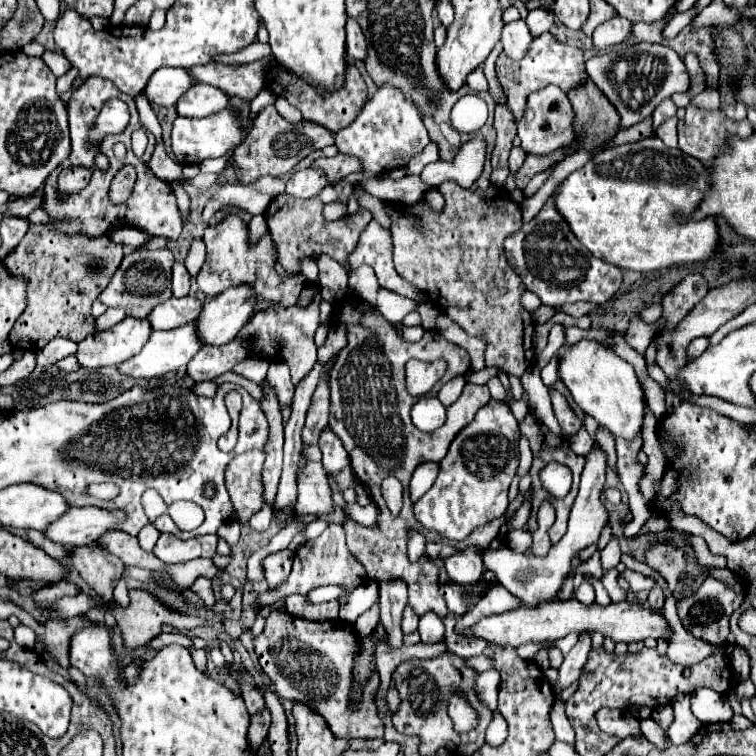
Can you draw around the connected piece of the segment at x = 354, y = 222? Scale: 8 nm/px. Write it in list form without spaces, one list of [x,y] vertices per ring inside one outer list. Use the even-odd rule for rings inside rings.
[[[287,192],[279,194],[271,200],[271,204],[265,210],[265,220],[269,226],[271,240],[275,244],[277,262],[285,268],[287,274],[299,274],[299,262],[305,258],[317,260],[321,254],[331,256],[347,270],[347,256],[351,254],[351,248],[355,248],[359,240],[359,232],[371,222],[369,210],[359,210],[353,216],[347,216],[337,222],[327,222],[323,218],[323,204],[319,200],[301,200]]]

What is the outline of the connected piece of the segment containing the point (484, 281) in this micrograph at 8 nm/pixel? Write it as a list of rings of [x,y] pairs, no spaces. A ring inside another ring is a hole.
[[[483,172],[473,188],[465,190],[453,182],[441,184],[437,190],[445,198],[445,206],[441,212],[435,212],[425,200],[411,206],[411,214],[417,216],[415,220],[395,220],[391,222],[393,234],[393,264],[403,280],[421,288],[429,298],[453,320],[457,322],[469,336],[483,336],[487,340],[485,364],[487,366],[501,366],[507,374],[521,376],[533,364],[533,320],[529,312],[521,306],[519,298],[525,292],[523,282],[507,264],[503,252],[503,240],[517,232],[523,226],[523,216],[519,204],[509,200],[509,194],[501,186],[493,186],[489,180],[491,172]]]

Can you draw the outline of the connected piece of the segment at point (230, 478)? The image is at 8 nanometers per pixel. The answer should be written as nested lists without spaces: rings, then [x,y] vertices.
[[[245,452],[235,456],[225,470],[225,486],[241,522],[247,522],[263,506],[263,460],[265,452]]]

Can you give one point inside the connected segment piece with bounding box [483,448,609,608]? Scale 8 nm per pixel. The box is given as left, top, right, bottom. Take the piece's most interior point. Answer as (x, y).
(533, 580)

